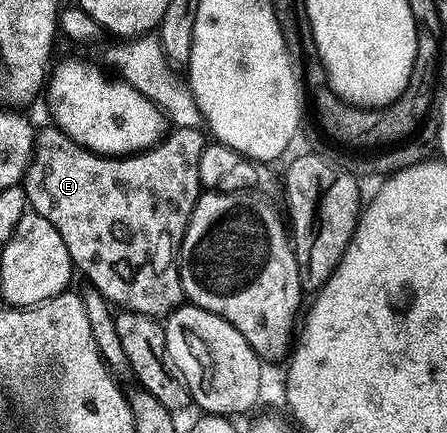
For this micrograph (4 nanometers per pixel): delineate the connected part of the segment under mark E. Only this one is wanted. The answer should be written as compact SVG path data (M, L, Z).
M55 125L37 135L31 166L25 176L30 210L36 211L65 241L74 270L88 279L90 286L119 309L142 315L163 317L184 302L177 256L183 235L201 194L198 166L205 146L204 132L198 127L172 130L158 145L146 151L112 157L90 151L75 143Z

